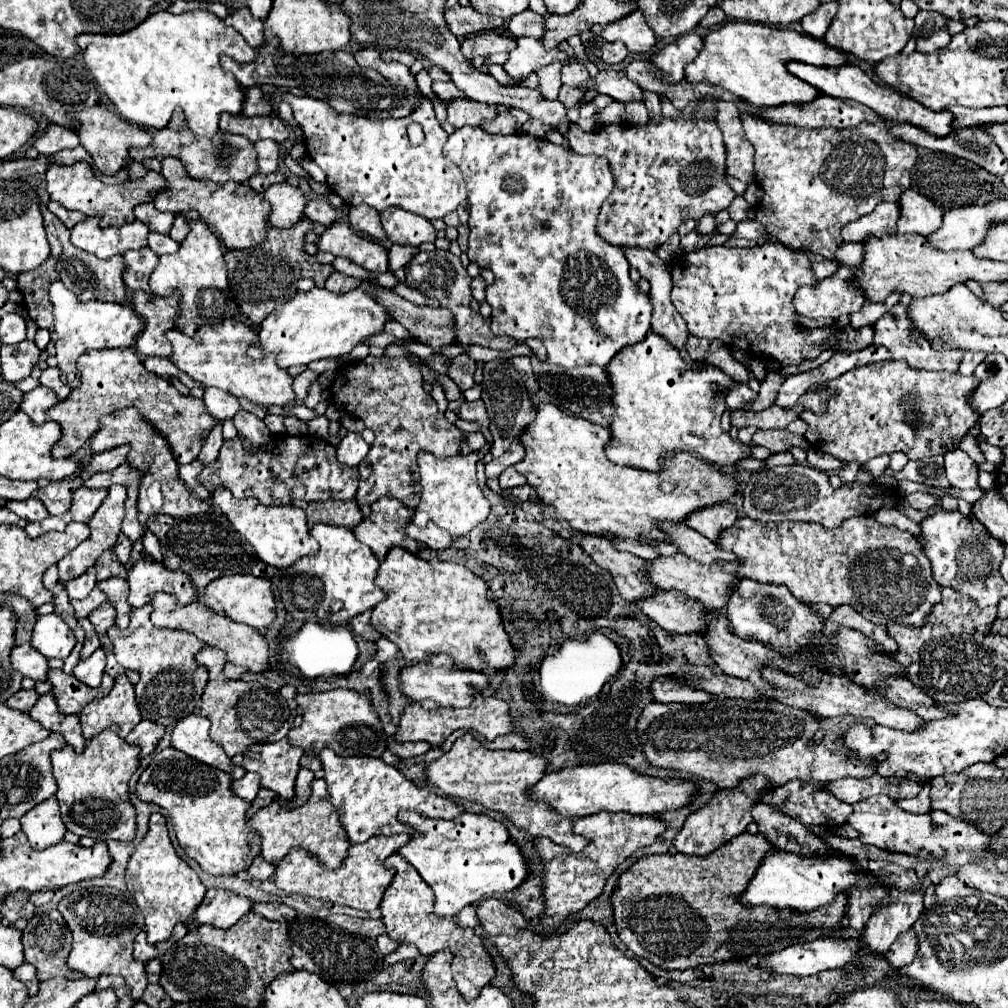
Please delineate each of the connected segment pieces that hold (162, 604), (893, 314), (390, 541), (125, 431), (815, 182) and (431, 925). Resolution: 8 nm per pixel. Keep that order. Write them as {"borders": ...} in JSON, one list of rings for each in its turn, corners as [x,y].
{"borders":[[[[168,594],[150,596],[150,604],[154,608],[152,614],[150,614],[150,620],[152,620],[154,626],[186,630],[186,632],[198,636],[198,640],[202,640],[206,646],[222,650],[226,654],[224,676],[240,678],[242,672],[262,672],[262,670],[268,668],[268,646],[266,646],[266,640],[252,626],[232,622],[224,614],[214,612],[212,608],[208,608],[208,606],[204,606],[200,602],[192,602],[192,604],[186,604],[186,606],[176,606],[174,598],[168,596]]],[[[904,296],[888,314],[884,314],[876,324],[874,324],[874,344],[876,346],[884,346],[890,350],[892,360],[916,360],[910,362],[914,368],[924,368],[924,370],[948,370],[948,372],[956,372],[958,370],[958,362],[962,360],[962,354],[958,350],[950,350],[950,348],[934,348],[932,342],[928,338],[924,338],[918,330],[914,330],[910,326],[910,320],[906,316],[906,306],[912,298]]],[[[380,498],[370,506],[370,514],[354,528],[354,536],[366,544],[378,560],[384,560],[392,546],[402,546],[408,552],[430,560],[430,550],[404,534],[404,524],[410,520],[412,510],[396,498]]],[[[122,408],[110,416],[102,416],[98,432],[90,438],[92,452],[104,452],[122,444],[130,444],[130,456],[128,464],[134,466],[140,474],[140,500],[138,500],[138,512],[144,516],[156,516],[156,514],[168,514],[175,518],[188,518],[206,512],[210,504],[202,498],[198,498],[192,490],[186,488],[182,478],[178,476],[178,464],[172,458],[170,446],[162,436],[146,422],[134,408]]],[[[742,116],[744,132],[754,146],[756,184],[764,190],[756,206],[754,220],[760,222],[770,236],[792,250],[806,248],[834,260],[834,252],[842,244],[840,230],[844,224],[872,212],[880,202],[896,202],[910,188],[910,168],[916,164],[916,146],[906,144],[886,132],[884,124],[858,124],[854,128],[792,128],[770,126],[758,118]]],[[[392,854],[384,860],[384,868],[396,870],[392,884],[384,892],[384,898],[380,902],[382,910],[382,922],[386,926],[386,934],[396,942],[408,942],[414,944],[422,954],[434,954],[438,950],[450,950],[454,954],[452,960],[452,974],[456,988],[464,1000],[474,1000],[478,992],[490,984],[494,978],[494,964],[490,954],[486,952],[482,940],[474,934],[472,928],[462,930],[452,920],[444,920],[434,916],[434,894],[426,882],[420,880],[416,868],[408,864],[402,856]]]]}

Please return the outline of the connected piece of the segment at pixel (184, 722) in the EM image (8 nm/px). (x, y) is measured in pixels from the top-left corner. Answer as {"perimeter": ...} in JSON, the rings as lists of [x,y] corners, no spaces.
{"perimeter":[[[194,714],[184,716],[182,720],[176,722],[176,726],[172,730],[172,746],[202,764],[214,766],[214,768],[230,774],[232,778],[242,778],[246,774],[246,770],[232,764],[232,760],[224,754],[222,746],[218,746],[216,742],[210,740],[208,730],[210,730],[208,718],[194,716]]]}

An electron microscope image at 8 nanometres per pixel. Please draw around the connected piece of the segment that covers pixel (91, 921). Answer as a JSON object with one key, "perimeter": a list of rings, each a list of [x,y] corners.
{"perimeter":[[[108,886],[82,888],[64,896],[58,904],[58,912],[66,920],[74,938],[70,956],[66,960],[68,968],[78,970],[88,978],[96,978],[100,974],[122,976],[130,988],[130,998],[140,1000],[148,980],[144,964],[132,958],[134,938],[144,930],[144,916],[134,898]]]}

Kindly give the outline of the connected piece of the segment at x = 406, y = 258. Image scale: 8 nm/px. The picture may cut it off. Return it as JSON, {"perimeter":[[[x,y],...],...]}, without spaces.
{"perimeter":[[[392,246],[388,252],[388,264],[390,264],[388,272],[396,272],[396,270],[404,268],[414,258],[416,252],[418,252],[418,248],[414,248],[414,246]]]}

